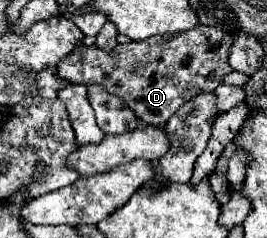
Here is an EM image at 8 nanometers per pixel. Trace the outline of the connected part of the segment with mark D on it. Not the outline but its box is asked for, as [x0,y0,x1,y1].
[59,25,233,125]

